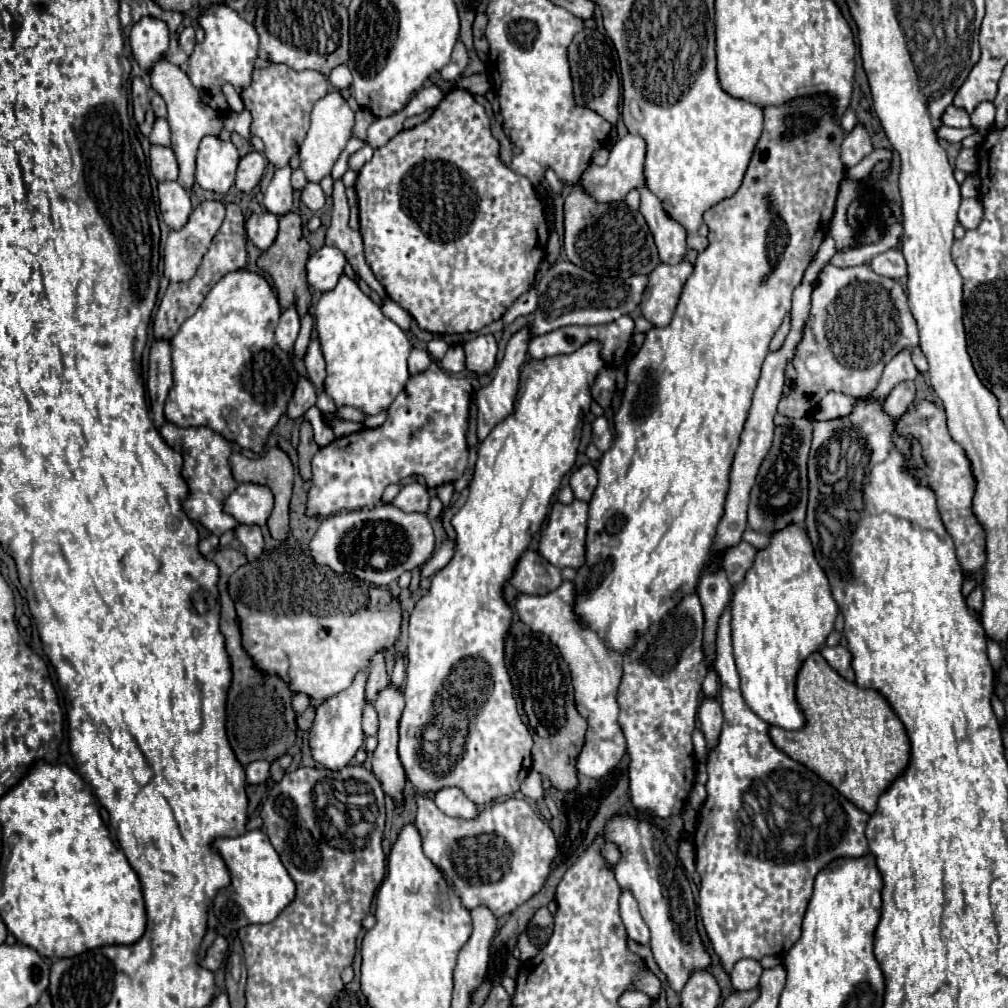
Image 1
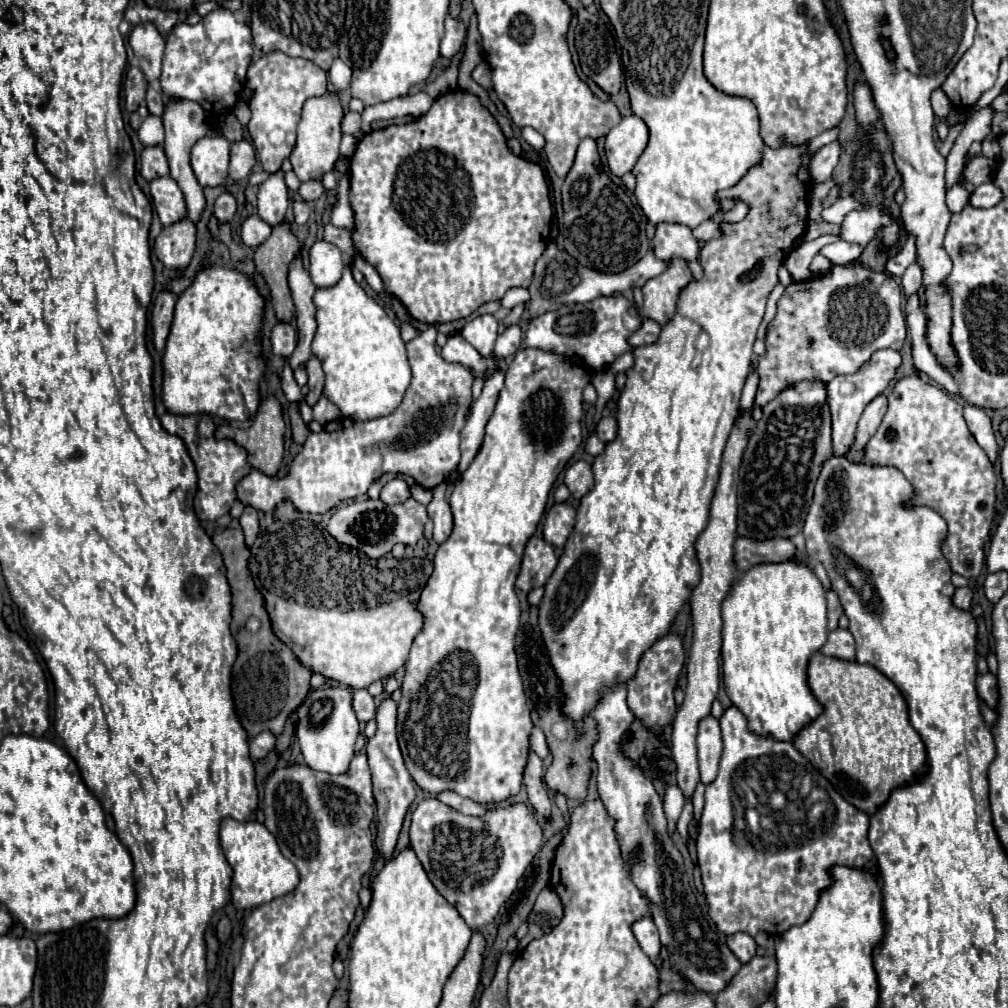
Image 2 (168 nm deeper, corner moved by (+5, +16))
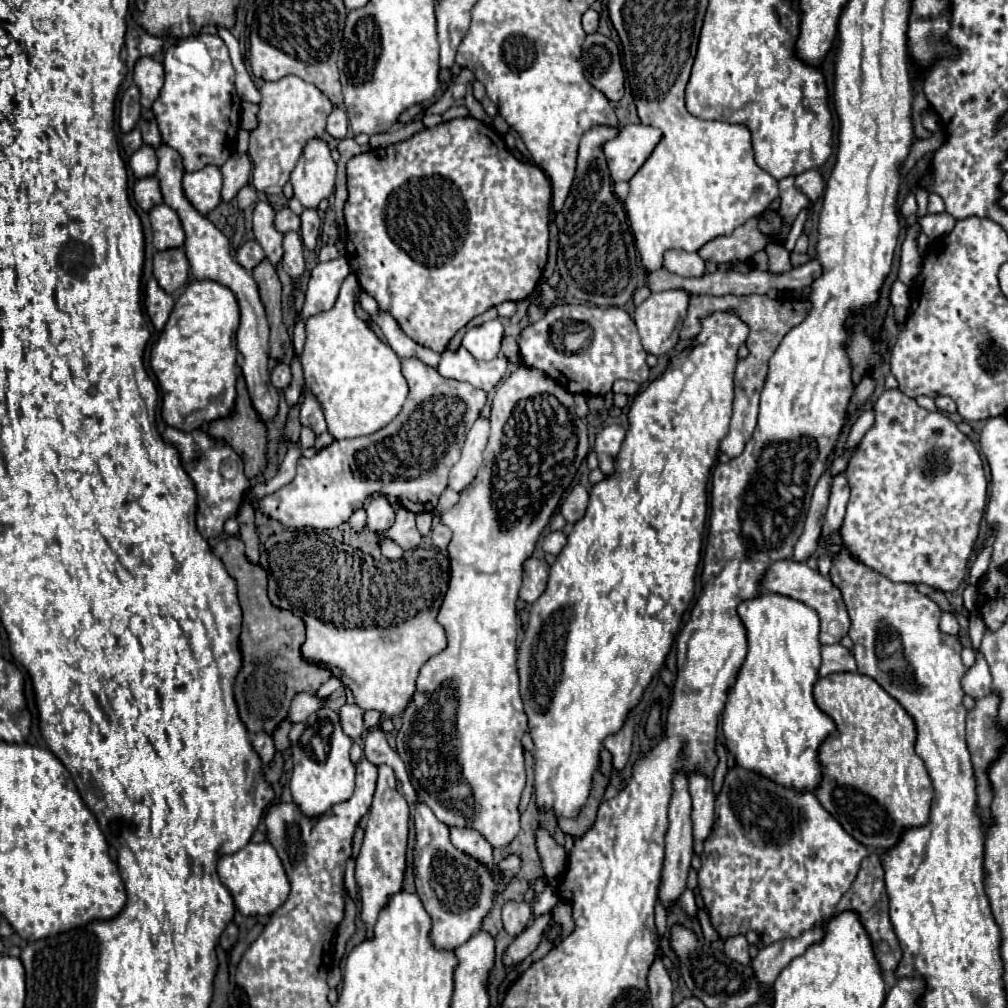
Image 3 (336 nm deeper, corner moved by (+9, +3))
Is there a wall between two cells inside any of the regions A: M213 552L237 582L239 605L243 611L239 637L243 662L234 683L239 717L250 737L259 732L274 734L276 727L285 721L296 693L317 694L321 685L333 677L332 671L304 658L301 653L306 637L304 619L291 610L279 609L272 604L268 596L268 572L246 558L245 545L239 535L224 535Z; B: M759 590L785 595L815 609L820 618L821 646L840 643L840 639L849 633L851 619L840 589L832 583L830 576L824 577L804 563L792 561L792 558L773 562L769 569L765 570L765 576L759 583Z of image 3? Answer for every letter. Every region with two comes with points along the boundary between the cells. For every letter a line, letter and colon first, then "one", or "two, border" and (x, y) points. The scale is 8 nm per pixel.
A: one
B: one

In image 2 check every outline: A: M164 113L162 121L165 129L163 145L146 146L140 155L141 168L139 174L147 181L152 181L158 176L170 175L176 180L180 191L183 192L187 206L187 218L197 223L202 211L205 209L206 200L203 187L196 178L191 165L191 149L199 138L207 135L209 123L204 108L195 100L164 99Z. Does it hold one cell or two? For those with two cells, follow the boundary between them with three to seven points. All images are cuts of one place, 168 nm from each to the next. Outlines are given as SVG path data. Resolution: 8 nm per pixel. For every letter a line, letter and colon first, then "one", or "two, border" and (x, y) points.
A: two, border (163, 145), (167, 160), (169, 174)

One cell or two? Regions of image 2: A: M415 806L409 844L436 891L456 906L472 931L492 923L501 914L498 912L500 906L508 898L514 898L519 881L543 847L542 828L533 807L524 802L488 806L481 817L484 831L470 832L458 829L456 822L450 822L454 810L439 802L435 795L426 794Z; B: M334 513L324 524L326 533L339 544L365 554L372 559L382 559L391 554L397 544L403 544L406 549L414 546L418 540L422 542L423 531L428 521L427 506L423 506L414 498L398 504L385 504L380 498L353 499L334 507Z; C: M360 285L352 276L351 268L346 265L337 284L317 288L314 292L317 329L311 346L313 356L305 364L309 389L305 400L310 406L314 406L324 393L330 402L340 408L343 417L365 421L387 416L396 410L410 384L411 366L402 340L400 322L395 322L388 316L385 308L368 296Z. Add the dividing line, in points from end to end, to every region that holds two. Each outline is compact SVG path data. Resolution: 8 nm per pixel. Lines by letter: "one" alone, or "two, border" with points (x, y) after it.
A: one
B: one
C: two, border (313, 355), (319, 359), (323, 370), (323, 392)

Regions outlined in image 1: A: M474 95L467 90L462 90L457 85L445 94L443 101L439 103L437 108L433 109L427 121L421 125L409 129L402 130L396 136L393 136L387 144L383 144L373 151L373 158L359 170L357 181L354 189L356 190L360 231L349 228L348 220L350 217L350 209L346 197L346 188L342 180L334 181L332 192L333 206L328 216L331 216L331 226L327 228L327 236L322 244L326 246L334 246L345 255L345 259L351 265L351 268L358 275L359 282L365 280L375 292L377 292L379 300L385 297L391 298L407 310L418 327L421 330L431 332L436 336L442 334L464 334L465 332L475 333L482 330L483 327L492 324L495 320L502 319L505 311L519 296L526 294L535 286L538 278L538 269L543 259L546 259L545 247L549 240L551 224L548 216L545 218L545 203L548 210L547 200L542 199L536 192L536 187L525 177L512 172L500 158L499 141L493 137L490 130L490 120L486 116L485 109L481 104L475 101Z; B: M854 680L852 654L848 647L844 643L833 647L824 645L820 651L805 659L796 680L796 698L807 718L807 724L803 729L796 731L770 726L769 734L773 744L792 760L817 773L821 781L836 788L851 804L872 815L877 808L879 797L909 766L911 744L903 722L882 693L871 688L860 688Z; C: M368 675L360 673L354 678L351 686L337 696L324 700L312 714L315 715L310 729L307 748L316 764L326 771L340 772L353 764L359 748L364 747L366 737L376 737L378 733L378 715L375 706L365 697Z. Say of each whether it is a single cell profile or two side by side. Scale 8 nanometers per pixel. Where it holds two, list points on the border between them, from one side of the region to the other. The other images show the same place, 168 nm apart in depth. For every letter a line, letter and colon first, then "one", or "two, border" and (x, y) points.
A: two, border (360, 231), (366, 264), (374, 277), (382, 285), (387, 296)
B: two, border (820, 651), (820, 655), (830, 667), (842, 677), (853, 682)
C: two, border (367, 701), (361, 713), (361, 728), (366, 736)

